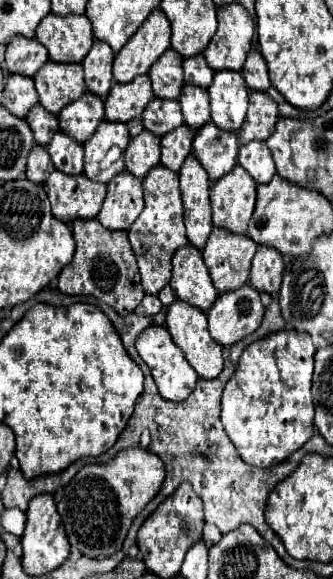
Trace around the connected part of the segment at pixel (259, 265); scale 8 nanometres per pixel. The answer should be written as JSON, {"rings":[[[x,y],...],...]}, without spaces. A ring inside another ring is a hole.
{"rings":[[[258,246],[256,254],[252,258],[250,284],[258,292],[276,294],[282,284],[282,272],[284,272],[282,254],[272,250],[270,246]]]}

